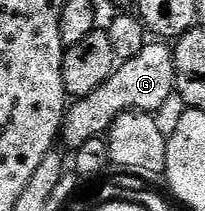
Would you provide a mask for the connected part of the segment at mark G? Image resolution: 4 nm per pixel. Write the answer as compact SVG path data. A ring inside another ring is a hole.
M147 43L139 54L124 60L122 64L115 68L113 75L109 75L109 79L105 79L105 83L101 83L101 87L97 87L97 91L89 91L89 95L70 102L67 115L63 118L63 131L61 134L62 144L67 144L68 150L77 150L85 143L89 143L89 139L94 137L103 137L114 125L115 120L123 113L138 111L152 115L158 114L158 109L170 97L173 97L175 93L175 54L170 44L161 44L165 45Z

